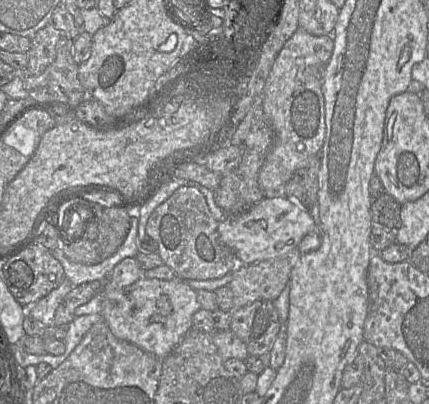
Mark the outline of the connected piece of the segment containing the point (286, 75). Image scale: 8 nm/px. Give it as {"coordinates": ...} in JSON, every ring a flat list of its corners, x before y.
{"coordinates":[[298,28,274,60,262,92,263,110,274,132,273,146,258,175,264,197,284,195,282,188,294,172,322,150,326,133,322,84,333,47,332,35,315,36]]}

